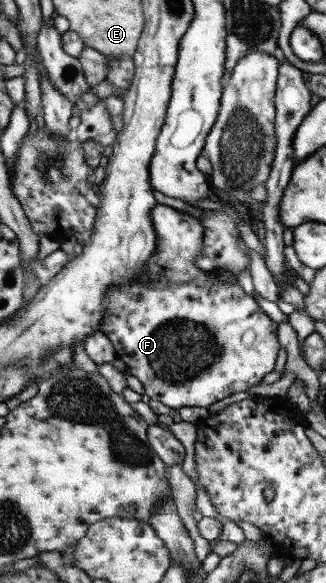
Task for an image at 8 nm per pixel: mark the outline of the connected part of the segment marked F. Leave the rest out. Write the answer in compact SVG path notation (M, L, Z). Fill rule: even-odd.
M156 204L152 209L150 210L150 217L151 222L153 226L153 230L155 233L155 247L150 253L150 257L148 257L147 263L144 264L144 270L142 270L142 274L140 276L136 276L136 278L132 278L131 281L125 281L125 283L119 283L119 285L110 285L110 288L104 292L104 313L103 315L103 321L101 321L101 325L99 325L99 331L102 332L113 345L114 351L115 351L115 357L119 358L122 363L124 363L124 371L130 372L132 376L138 379L138 381L142 385L142 389L144 390L143 393L146 393L148 395L149 399L152 399L152 401L160 401L162 405L166 405L166 407L171 407L172 409L178 410L180 407L205 407L207 409L212 409L215 406L218 406L219 404L224 403L226 400L230 400L232 398L236 398L238 393L244 392L248 390L252 385L256 385L258 382L261 382L264 375L267 373L270 373L270 371L273 370L275 359L276 359L276 353L278 351L278 348L280 347L279 341L277 340L277 323L275 321L272 321L266 314L262 312L262 309L258 306L258 303L254 301L254 298L251 296L248 296L244 294L244 291L239 287L239 285L235 283L224 283L223 281L214 280L212 279L212 282L207 282L206 273L204 271L197 269L193 265L193 260L195 257L202 256L202 252L200 252L200 247L202 247L202 226L200 226L199 221L197 218L194 218L193 216L190 216L190 214L186 214L185 212L178 211L174 208L171 208L170 206L166 206L164 204Z

